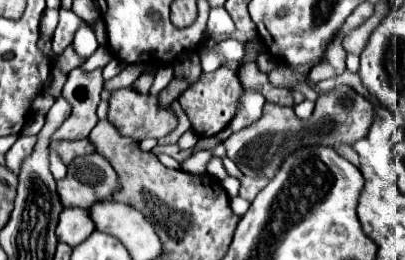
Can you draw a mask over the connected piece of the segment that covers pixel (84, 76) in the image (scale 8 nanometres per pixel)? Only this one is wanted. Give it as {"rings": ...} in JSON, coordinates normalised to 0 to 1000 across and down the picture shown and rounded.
{"rings":[[[249,265],[210,281],[210,273],[175,273],[165,296],[165,319],[156,335],[156,373],[175,396],[180,427],[170,458],[156,473],[156,488],[131,519],[131,535],[210,535],[225,496],[240,481],[235,419],[249,388],[249,342],[254,342],[254,296]]]}

